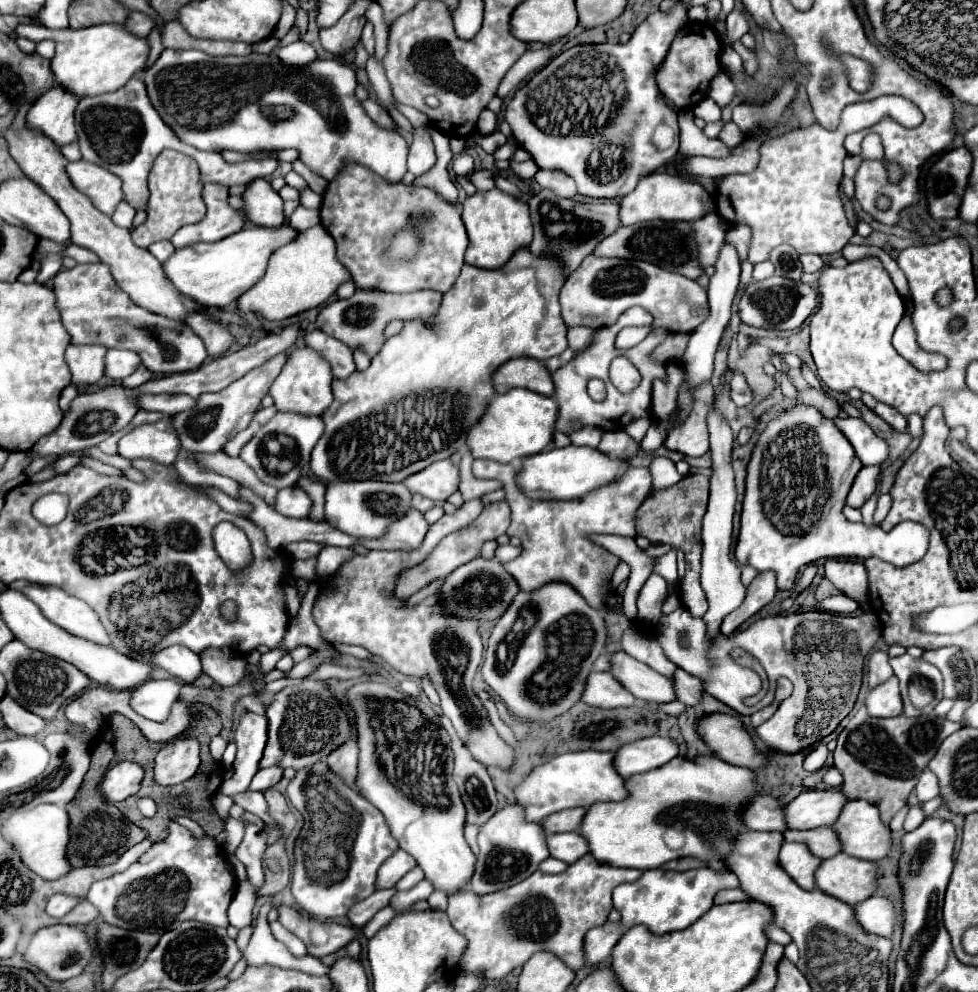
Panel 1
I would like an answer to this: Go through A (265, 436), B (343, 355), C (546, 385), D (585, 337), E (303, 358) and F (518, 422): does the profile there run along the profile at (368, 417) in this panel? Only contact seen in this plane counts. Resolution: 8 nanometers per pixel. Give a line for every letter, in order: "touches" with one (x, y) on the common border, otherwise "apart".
A: touches (318, 440)
B: touches (345, 377)
C: touches (507, 361)
D: touches (566, 337)
E: touches (332, 395)
F: touches (477, 423)

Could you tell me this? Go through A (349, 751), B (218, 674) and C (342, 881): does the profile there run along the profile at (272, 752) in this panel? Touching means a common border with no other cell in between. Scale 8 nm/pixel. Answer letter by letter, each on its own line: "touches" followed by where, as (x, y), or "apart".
A: touches (337, 748)
B: apart
C: touches (310, 765)

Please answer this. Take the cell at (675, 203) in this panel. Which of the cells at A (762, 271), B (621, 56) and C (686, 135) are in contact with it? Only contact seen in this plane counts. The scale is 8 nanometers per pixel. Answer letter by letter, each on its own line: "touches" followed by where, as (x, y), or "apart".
A: apart
B: touches (638, 182)
C: apart

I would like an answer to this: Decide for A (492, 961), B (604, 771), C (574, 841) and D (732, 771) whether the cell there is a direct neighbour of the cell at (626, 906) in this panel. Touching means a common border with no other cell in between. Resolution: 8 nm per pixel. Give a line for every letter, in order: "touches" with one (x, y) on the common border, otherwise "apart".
A: touches (622, 883)
B: apart
C: apart
D: touches (717, 870)

